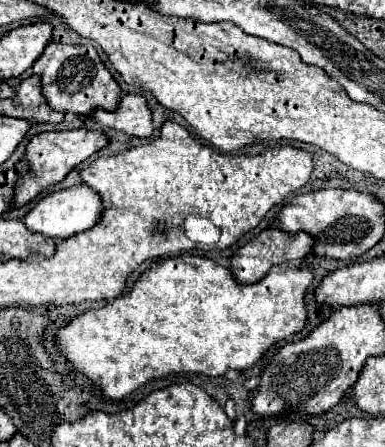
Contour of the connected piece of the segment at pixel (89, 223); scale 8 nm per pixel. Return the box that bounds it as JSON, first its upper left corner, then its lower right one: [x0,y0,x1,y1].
[23,184,103,240]

